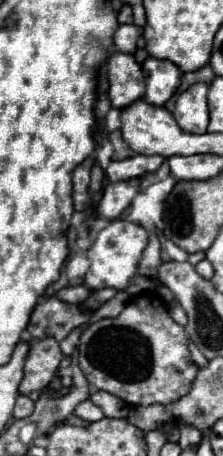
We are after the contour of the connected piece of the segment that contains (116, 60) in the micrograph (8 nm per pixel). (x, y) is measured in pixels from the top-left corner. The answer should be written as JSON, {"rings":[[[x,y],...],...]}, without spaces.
{"rings":[[[115,51],[107,61],[107,97],[111,107],[125,109],[145,95],[145,77],[133,55]]]}

